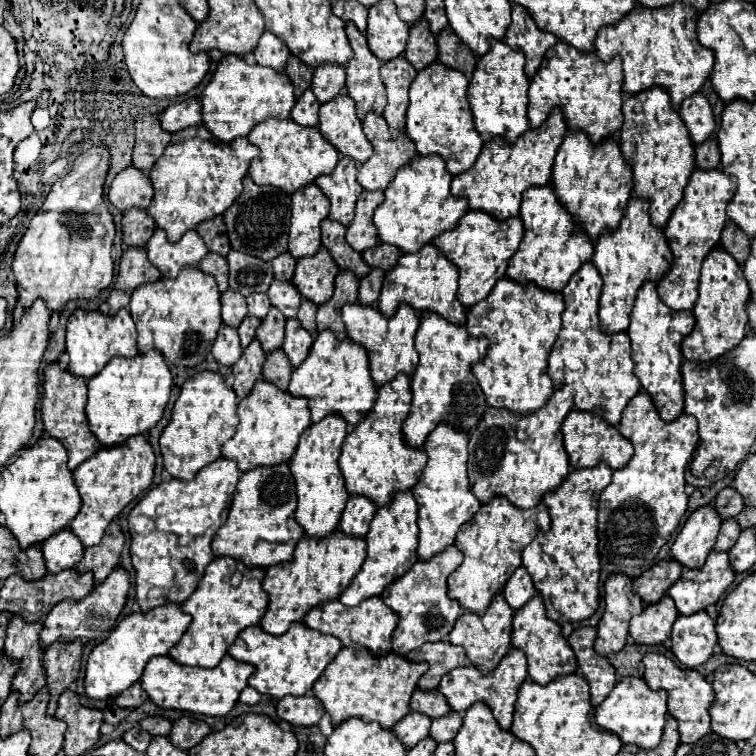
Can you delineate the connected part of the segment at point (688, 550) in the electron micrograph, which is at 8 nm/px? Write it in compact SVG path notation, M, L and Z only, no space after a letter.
M711 505L695 509L677 533L671 547L671 557L679 559L679 563L685 567L701 567L715 545L719 527L721 519L719 515L715 515L715 509Z

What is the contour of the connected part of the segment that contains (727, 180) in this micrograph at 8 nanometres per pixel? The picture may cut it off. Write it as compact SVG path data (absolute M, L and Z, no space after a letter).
M695 169L689 177L685 187L685 195L671 213L671 219L665 227L665 235L669 239L669 247L673 251L673 267L667 275L657 283L659 297L665 305L673 307L675 311L693 309L697 299L697 285L699 285L699 271L705 255L719 243L721 229L725 225L725 207L735 195L735 177L723 173L721 169L715 171L699 171Z

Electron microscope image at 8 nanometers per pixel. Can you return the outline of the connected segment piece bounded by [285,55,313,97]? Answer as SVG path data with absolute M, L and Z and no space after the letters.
M289 55L285 73L291 77L291 81L293 81L293 85L295 85L295 97L301 97L303 91L311 85L313 69L307 67L305 63L299 63L299 59L295 59L293 55Z

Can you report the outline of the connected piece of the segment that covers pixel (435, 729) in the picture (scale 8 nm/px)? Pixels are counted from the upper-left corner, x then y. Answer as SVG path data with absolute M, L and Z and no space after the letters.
M449 711L443 719L435 719L431 725L431 737L437 743L445 743L445 741L453 741L459 727L463 723L463 715L455 715L455 711Z

